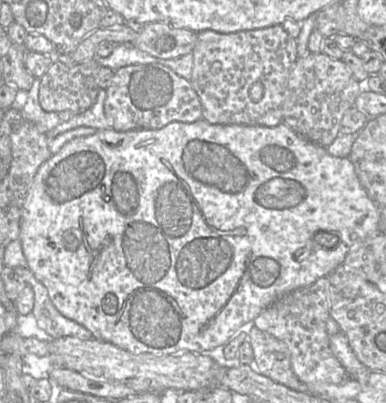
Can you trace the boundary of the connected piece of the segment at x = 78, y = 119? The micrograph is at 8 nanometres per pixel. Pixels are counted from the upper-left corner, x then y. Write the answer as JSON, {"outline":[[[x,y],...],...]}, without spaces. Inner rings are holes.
{"outline":[[[99,90],[96,102],[85,112],[75,115],[67,122],[60,123],[46,133],[48,141],[52,141],[58,135],[79,127],[91,127],[97,130],[108,129],[107,119],[104,113],[104,101],[106,90]]]}

